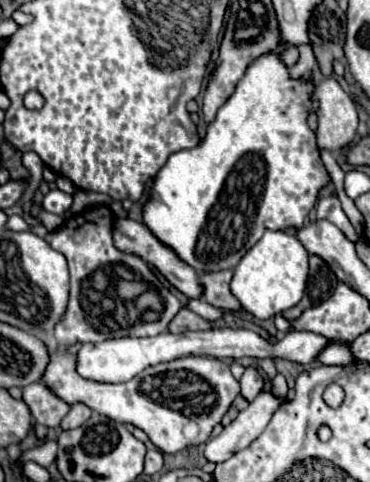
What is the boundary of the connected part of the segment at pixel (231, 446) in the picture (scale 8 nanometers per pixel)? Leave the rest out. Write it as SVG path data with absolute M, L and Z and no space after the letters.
M270 391L260 393L244 411L238 413L238 417L228 427L224 427L218 437L212 437L206 443L206 461L222 463L234 453L248 447L264 431L270 417L274 415L274 409L278 409L280 403L282 399L274 397Z

